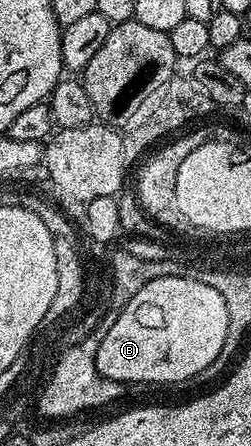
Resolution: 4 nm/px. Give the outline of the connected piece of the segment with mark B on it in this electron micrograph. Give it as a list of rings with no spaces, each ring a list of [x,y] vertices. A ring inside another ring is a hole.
[[[167,277],[155,279],[141,287],[141,291],[129,299],[125,311],[117,315],[117,323],[108,328],[105,339],[101,339],[101,347],[97,347],[97,371],[103,377],[108,377],[114,381],[122,383],[124,386],[130,385],[175,385],[178,381],[187,381],[190,377],[195,377],[198,373],[206,374],[210,370],[212,363],[221,354],[222,348],[225,347],[226,337],[229,335],[229,311],[226,310],[225,299],[220,291],[215,291],[213,287],[205,283],[197,282],[195,279]]]

